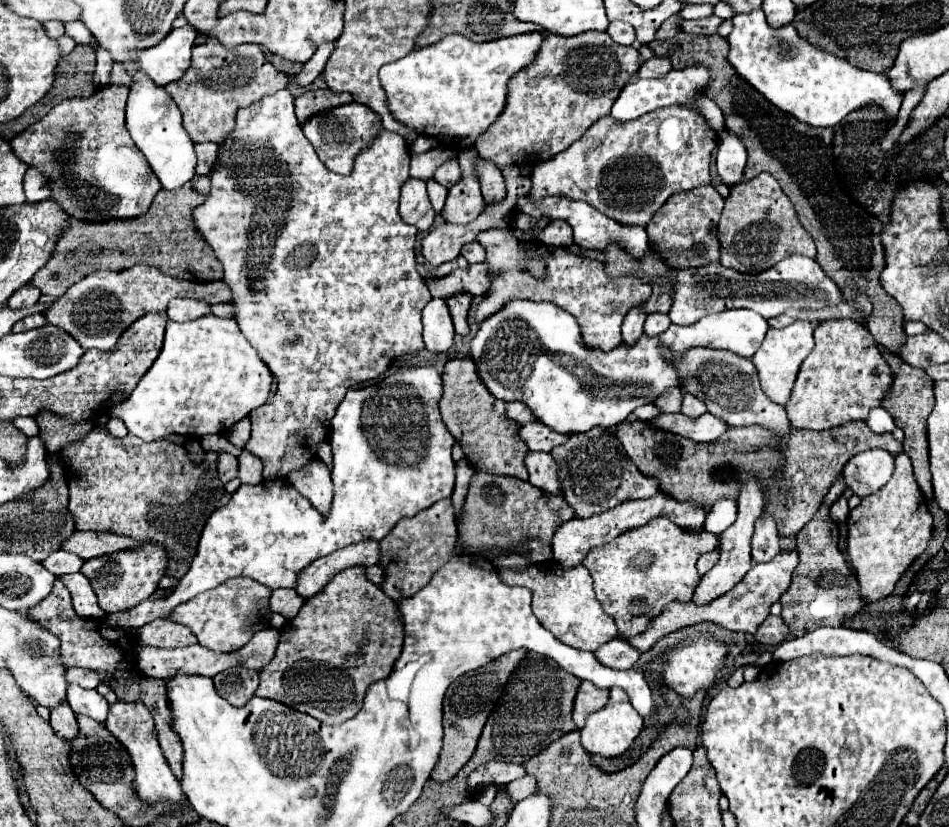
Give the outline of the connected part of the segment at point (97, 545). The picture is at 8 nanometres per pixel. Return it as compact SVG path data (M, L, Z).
M74 531L64 543L62 551L74 553L82 559L92 559L108 553L116 553L122 549L132 549L138 547L136 539L116 535L116 533L96 533L96 531Z

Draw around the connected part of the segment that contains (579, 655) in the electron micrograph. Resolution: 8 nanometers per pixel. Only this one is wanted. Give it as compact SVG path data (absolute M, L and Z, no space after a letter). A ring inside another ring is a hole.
M456 555L440 571L434 573L424 589L420 589L414 597L398 603L398 609L406 621L406 639L394 669L404 667L408 661L420 657L422 653L430 653L434 655L436 669L442 669L442 679L452 683L466 671L478 669L508 651L528 649L554 659L564 671L576 675L578 679L588 679L600 689L622 687L640 717L646 719L656 713L652 689L640 671L608 669L594 659L594 653L560 643L538 623L530 609L530 599L530 589L502 583L494 565L486 557Z

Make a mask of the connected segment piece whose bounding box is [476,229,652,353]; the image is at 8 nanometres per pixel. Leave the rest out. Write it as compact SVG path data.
M488 229L478 235L478 243L486 249L484 263L490 269L492 283L490 283L488 293L482 297L480 305L476 307L476 323L498 313L502 307L506 307L506 303L514 299L530 299L536 303L546 301L546 303L558 305L560 309L576 317L582 331L582 339L590 349L600 349L608 353L610 349L620 345L620 325L628 309L638 307L652 293L650 285L636 281L634 277L610 279L604 273L604 265L600 261L574 255L566 247L554 247L554 245L544 245L544 243L540 243L534 251L538 253L540 259L546 261L546 275L534 277L526 269L526 261L534 257L534 251L526 249L512 235L510 229Z

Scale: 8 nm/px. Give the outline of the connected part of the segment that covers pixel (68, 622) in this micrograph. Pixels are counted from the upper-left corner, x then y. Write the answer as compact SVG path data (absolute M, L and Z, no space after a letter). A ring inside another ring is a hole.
M56 579L52 593L38 603L36 607L32 607L28 611L28 615L32 619L36 619L44 629L48 629L50 633L54 633L62 645L62 663L66 667L84 667L84 669L92 669L96 671L102 681L106 681L114 693L118 695L120 701L126 703L134 703L140 701L148 707L148 711L154 717L156 723L156 731L158 731L158 741L160 747L166 755L166 761L172 769L172 773L176 775L176 779L182 779L182 757L184 757L184 749L182 749L182 741L178 737L178 733L172 729L172 713L168 707L168 689L166 689L166 681L164 679L150 679L138 673L138 667L134 665L134 649L136 643L132 641L132 637L128 637L128 629L118 629L118 627L110 627L100 619L82 619L76 615L72 601L70 601L70 593L64 587L64 583L60 579Z

